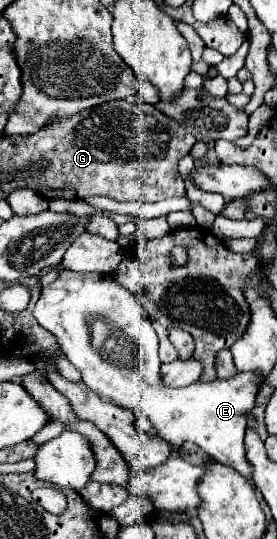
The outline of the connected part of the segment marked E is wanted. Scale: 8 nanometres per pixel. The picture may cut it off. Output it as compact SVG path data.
M60 268L60 276L42 288L40 300L36 302L34 316L42 328L52 332L58 340L60 350L66 358L82 372L84 384L88 384L100 398L108 402L116 402L118 406L130 408L132 412L140 412L146 416L156 428L158 436L166 440L172 448L182 442L198 444L208 456L218 460L220 464L232 466L244 478L254 478L254 466L250 466L244 448L244 432L246 432L246 414L252 410L256 394L258 394L258 374L242 374L238 372L230 380L214 380L214 382L196 382L186 388L168 388L160 384L160 358L158 358L158 336L150 324L150 318L138 298L116 284L114 278L102 272L74 272L68 268Z

